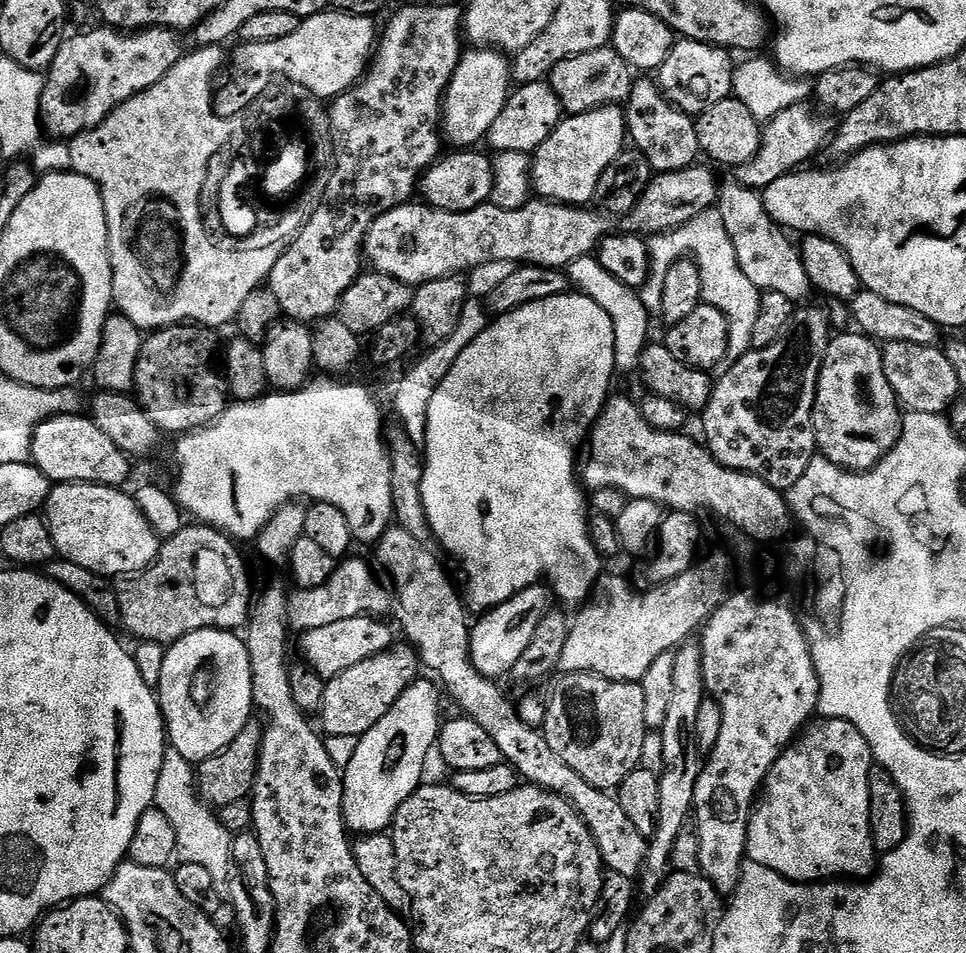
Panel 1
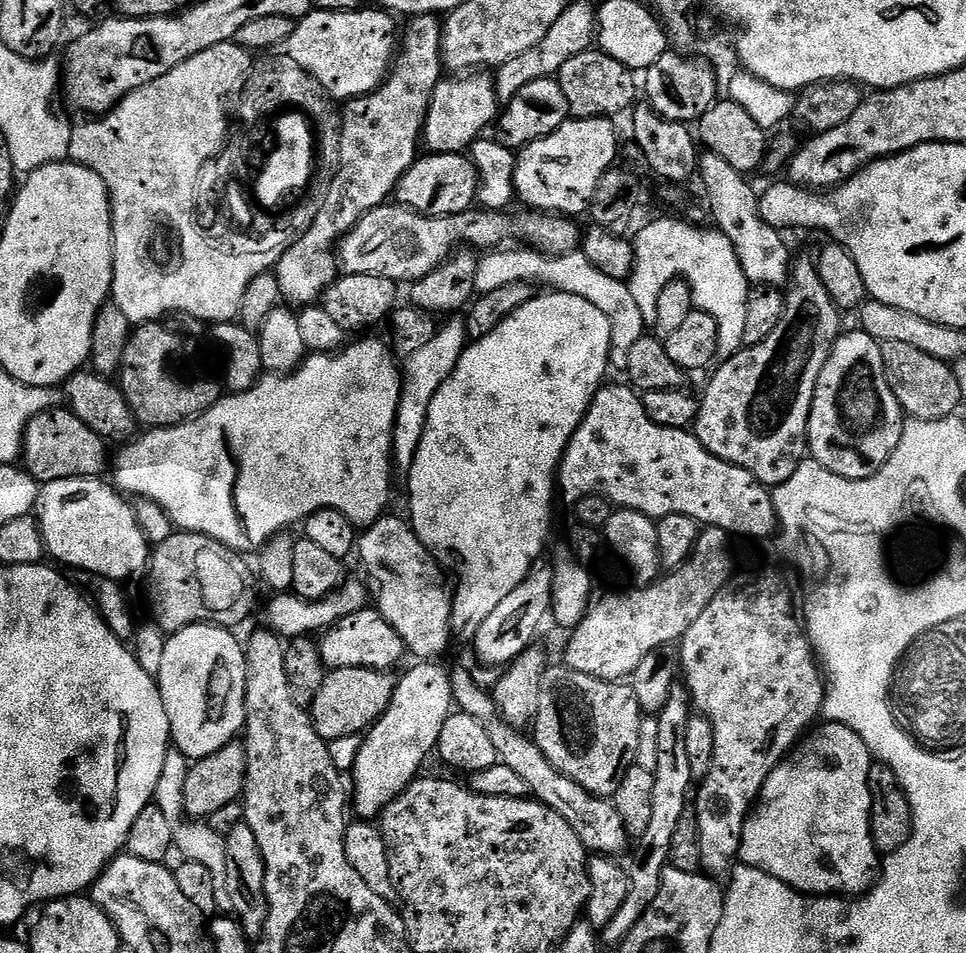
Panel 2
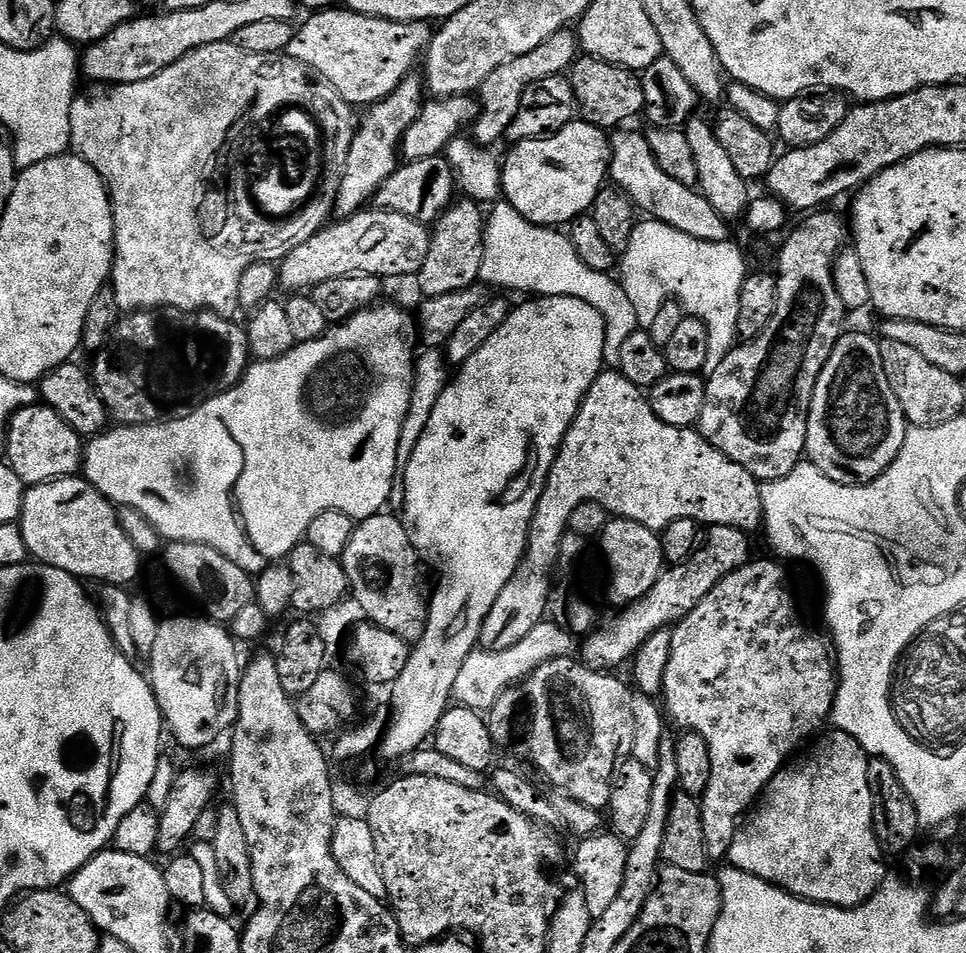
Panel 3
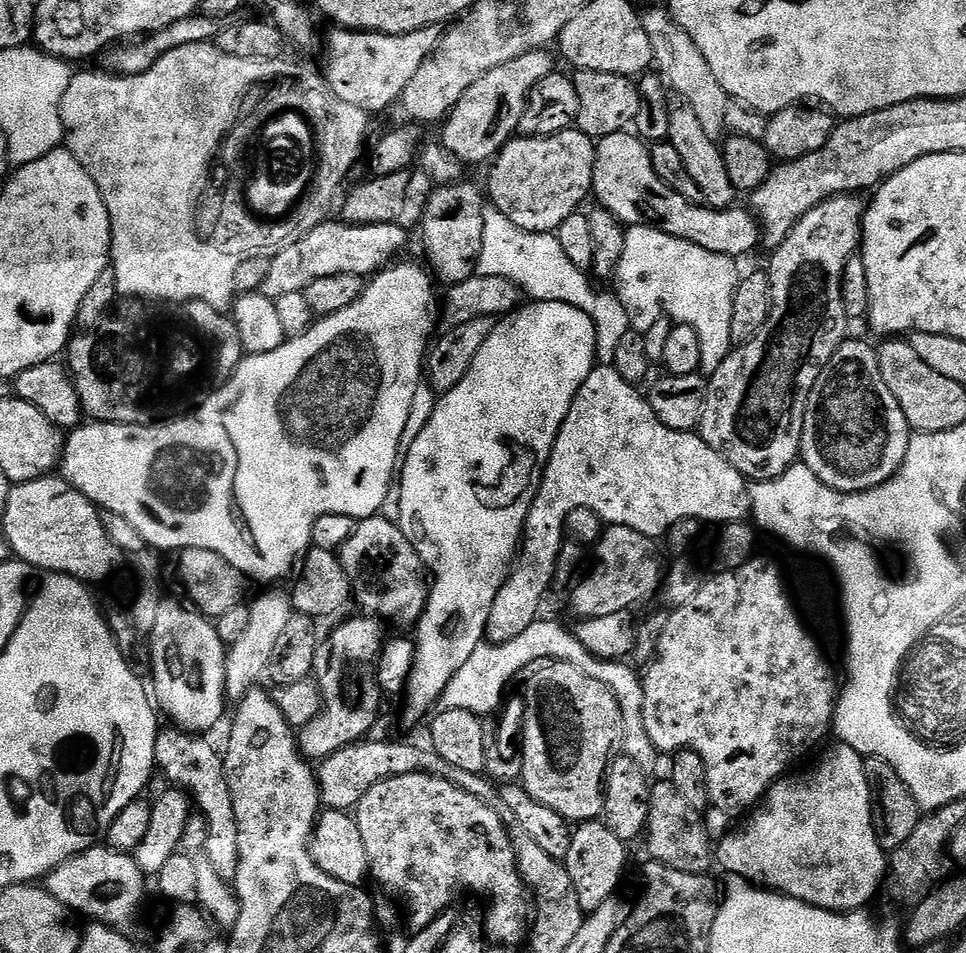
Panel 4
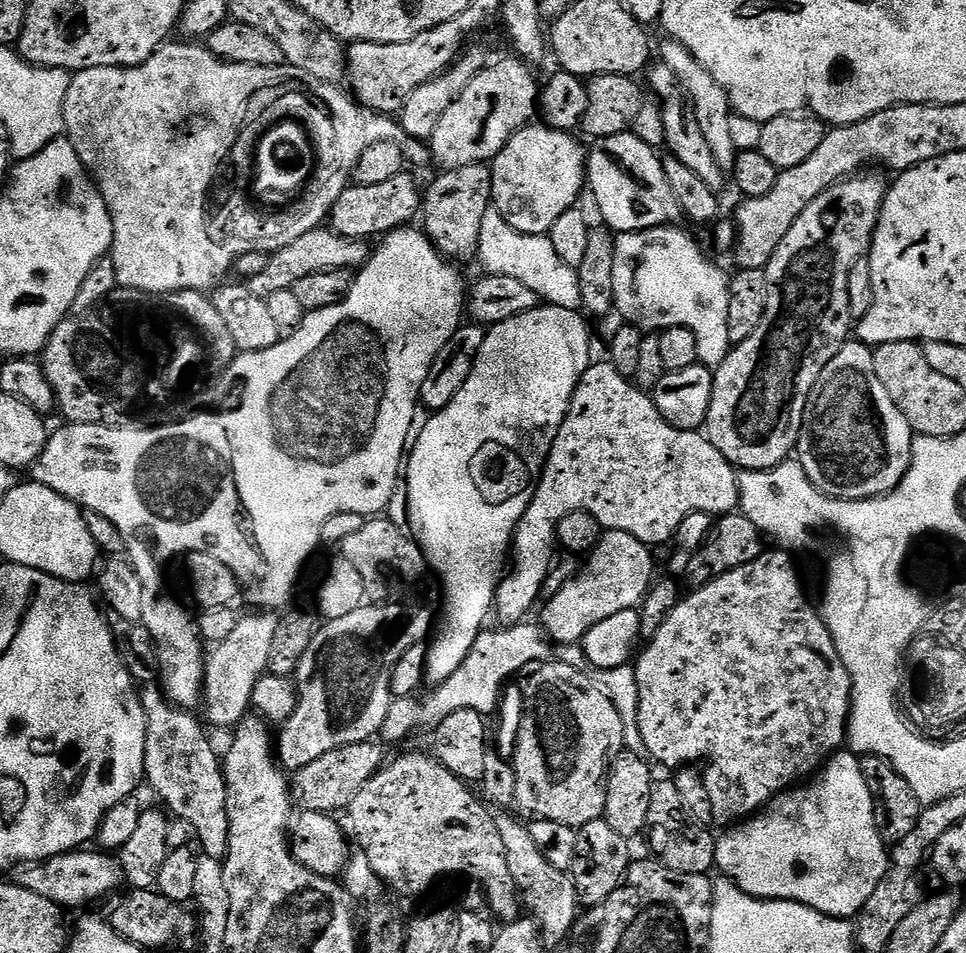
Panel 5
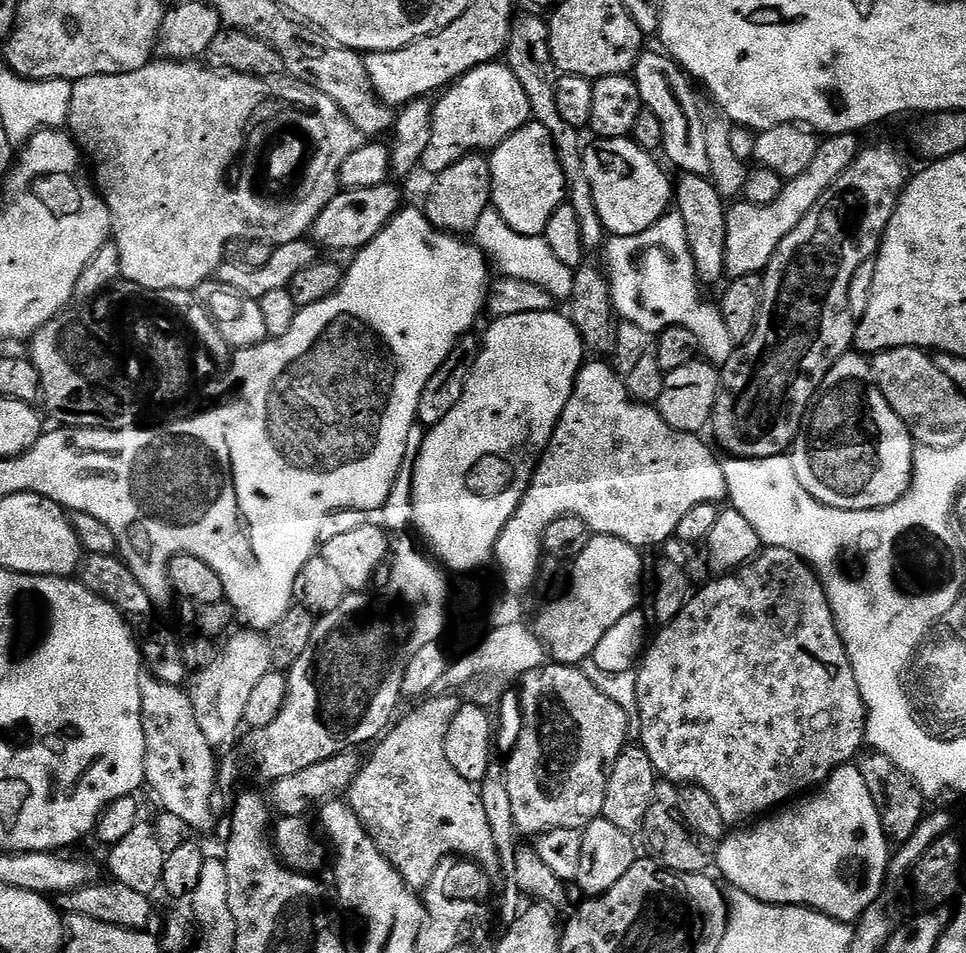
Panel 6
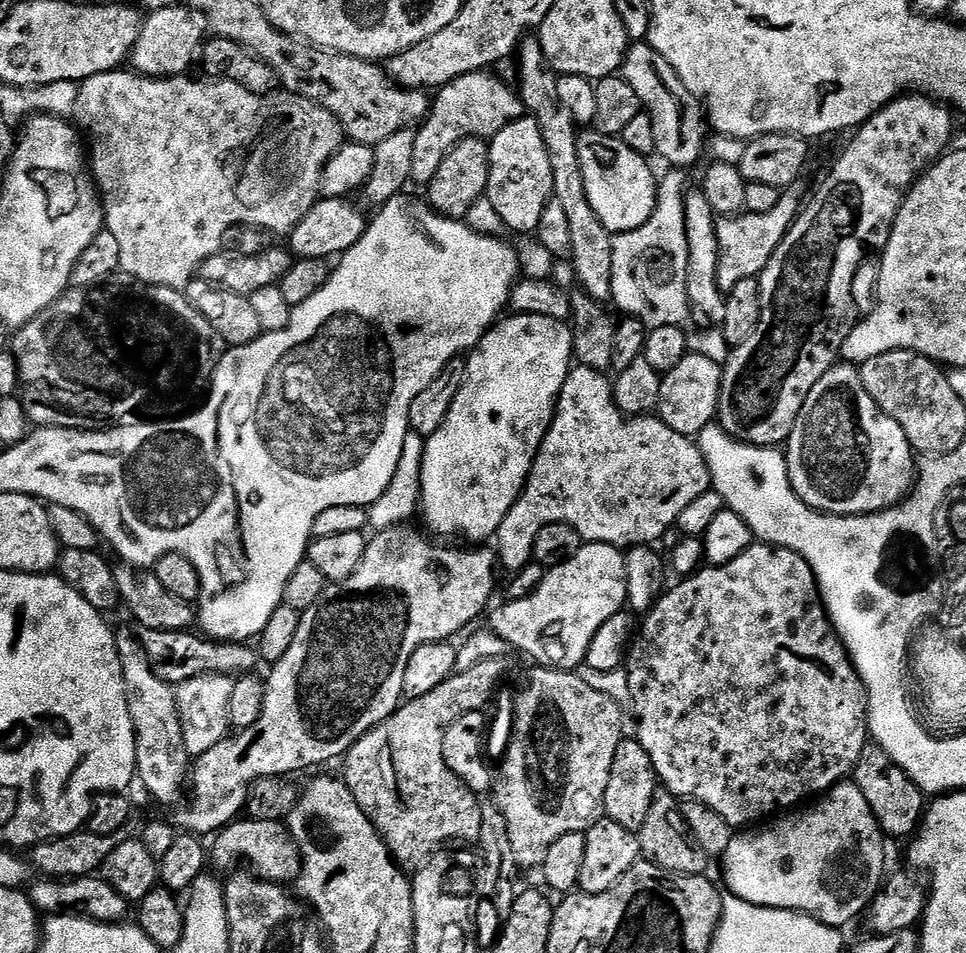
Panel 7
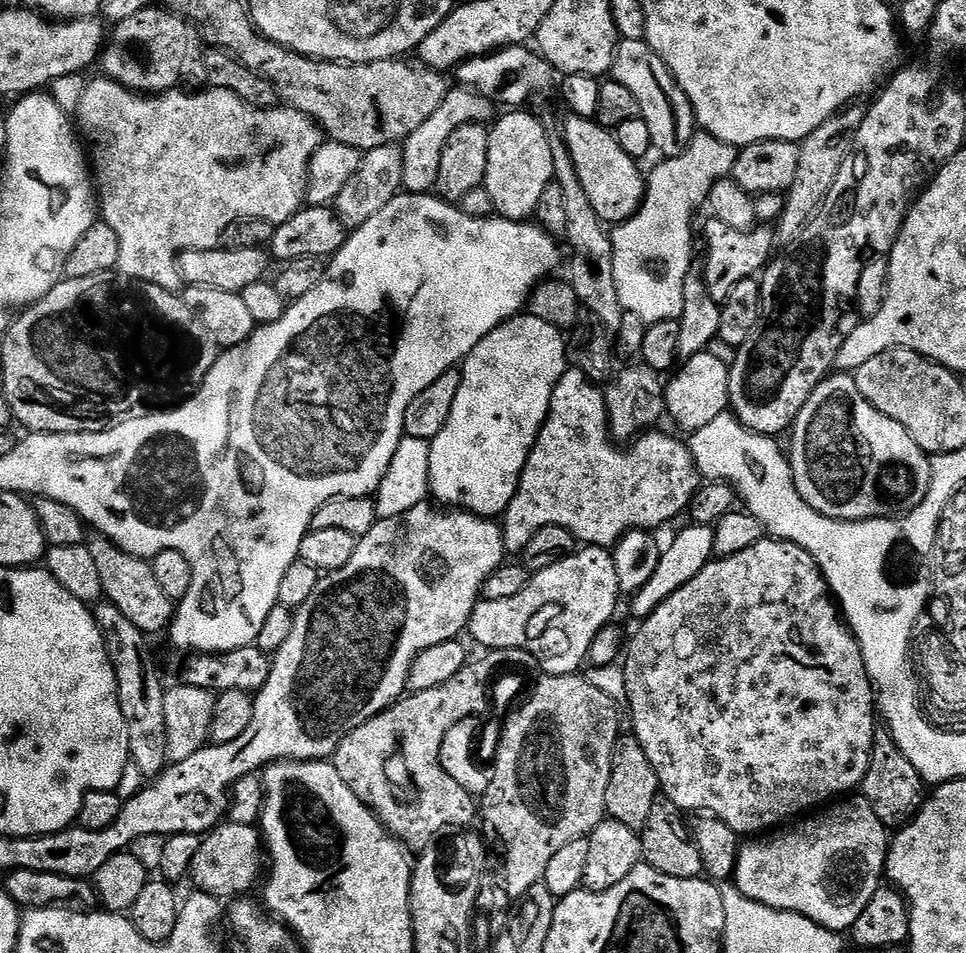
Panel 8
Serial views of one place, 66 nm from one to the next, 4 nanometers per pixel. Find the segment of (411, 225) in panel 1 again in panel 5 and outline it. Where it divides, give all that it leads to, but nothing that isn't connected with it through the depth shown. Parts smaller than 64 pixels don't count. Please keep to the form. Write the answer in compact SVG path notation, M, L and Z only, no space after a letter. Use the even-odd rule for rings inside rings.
M331 227L315 228L302 234L302 238L297 238L295 242L290 242L290 246L282 246L282 250L271 253L266 262L266 270L262 270L262 274L254 274L254 278L247 281L248 288L258 294L258 298L267 300L270 294L293 288L302 278L310 278L310 274L335 268L359 269L369 258L368 246L365 241L355 240L353 236L339 236Z

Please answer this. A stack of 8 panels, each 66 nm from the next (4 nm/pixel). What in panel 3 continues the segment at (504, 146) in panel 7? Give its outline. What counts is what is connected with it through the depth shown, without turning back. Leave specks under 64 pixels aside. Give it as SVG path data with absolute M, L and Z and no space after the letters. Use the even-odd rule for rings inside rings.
M579 118L551 136L521 140L511 147L508 157L504 156L502 160L502 196L507 207L531 224L571 225L591 209L609 179L609 137L605 129L596 128Z

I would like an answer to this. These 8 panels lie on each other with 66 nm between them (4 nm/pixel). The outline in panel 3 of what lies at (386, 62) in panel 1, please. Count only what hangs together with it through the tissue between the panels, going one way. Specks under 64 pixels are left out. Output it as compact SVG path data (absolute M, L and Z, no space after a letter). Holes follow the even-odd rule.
M409 74L403 82L391 92L385 100L371 105L363 117L359 117L356 133L350 142L350 150L346 154L344 172L340 176L340 185L336 191L334 212L337 217L347 218L361 211L364 204L375 197L376 191L390 178L390 174L398 167L398 149L404 139L406 130L420 116L426 103L426 85L419 75Z

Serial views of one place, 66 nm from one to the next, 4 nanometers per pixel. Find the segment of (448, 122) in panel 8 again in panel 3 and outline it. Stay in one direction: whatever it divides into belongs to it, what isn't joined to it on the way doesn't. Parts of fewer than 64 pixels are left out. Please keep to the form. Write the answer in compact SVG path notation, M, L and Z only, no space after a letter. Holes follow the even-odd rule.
M565 30L546 38L546 42L542 42L542 46L537 46L535 50L530 50L530 54L522 54L522 58L514 58L498 66L498 70L494 70L490 78L486 78L486 82L482 82L478 89L478 111L470 128L475 143L481 146L494 146L492 144L498 143L500 139L503 141L507 137L508 127L518 114L522 94L526 94L526 90L534 82L542 82L551 76L567 73L577 56L577 33Z

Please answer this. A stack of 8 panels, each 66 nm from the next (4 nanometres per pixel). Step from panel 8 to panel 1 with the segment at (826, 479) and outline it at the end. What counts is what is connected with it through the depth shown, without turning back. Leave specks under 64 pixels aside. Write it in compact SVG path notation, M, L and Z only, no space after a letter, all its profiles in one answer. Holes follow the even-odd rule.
M856 330L848 331L841 331L829 339L816 387L812 424L816 428L819 455L850 472L869 472L898 442L902 409L894 390L890 390L890 382L886 382L886 370L882 370L881 345L871 336Z

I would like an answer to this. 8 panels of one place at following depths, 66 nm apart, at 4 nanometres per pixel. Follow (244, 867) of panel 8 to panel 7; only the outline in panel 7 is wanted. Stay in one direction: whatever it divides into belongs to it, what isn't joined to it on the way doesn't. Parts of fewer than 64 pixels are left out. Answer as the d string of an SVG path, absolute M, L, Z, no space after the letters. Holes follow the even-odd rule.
M240 818L215 833L212 842L210 864L217 868L217 873L235 873L239 869L236 867L245 860L255 875L273 882L292 882L300 875L300 852L292 841L292 835L280 820Z

